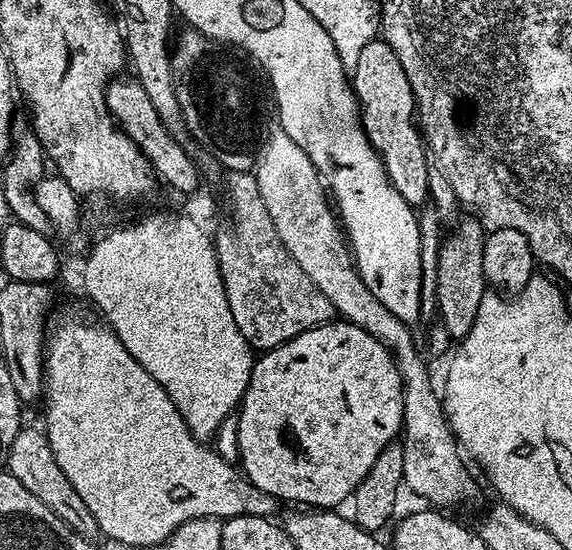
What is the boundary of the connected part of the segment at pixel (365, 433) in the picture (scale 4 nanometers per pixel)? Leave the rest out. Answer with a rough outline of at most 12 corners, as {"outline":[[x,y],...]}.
{"outline":[[322,324],[266,349],[238,463],[335,510],[403,427],[393,353]]}

